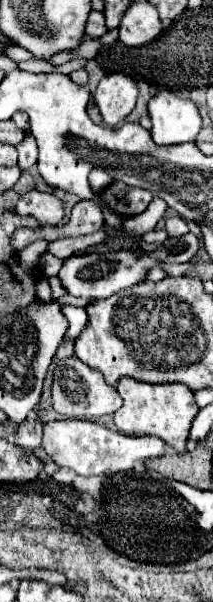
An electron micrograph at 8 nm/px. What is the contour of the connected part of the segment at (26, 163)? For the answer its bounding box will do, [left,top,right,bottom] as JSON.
[17,133,37,169]

